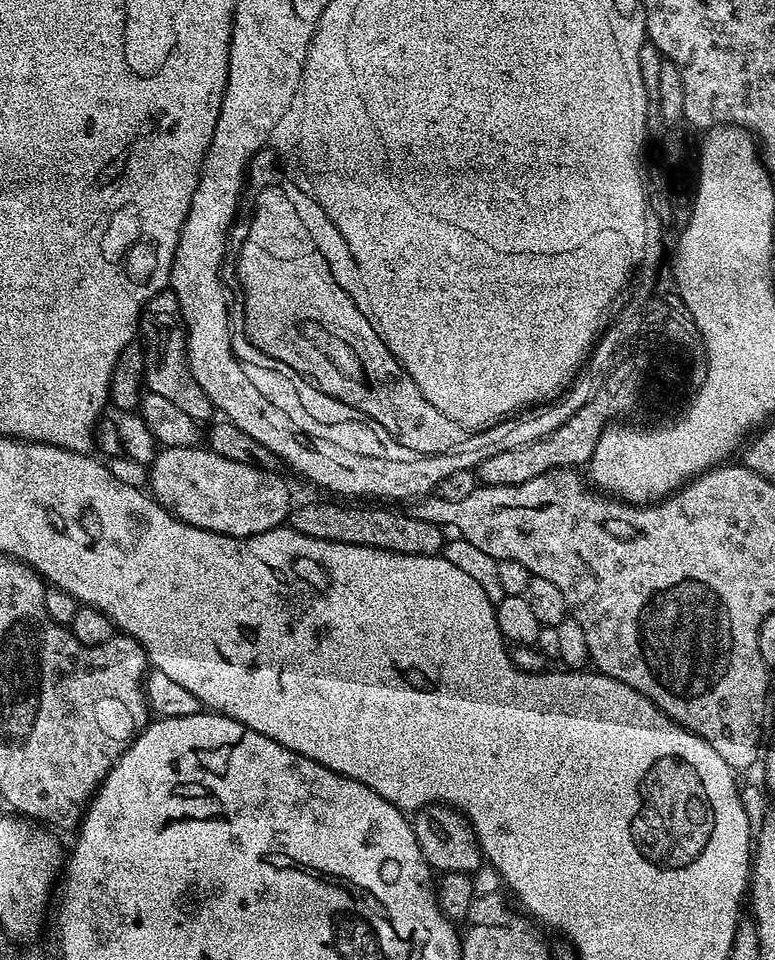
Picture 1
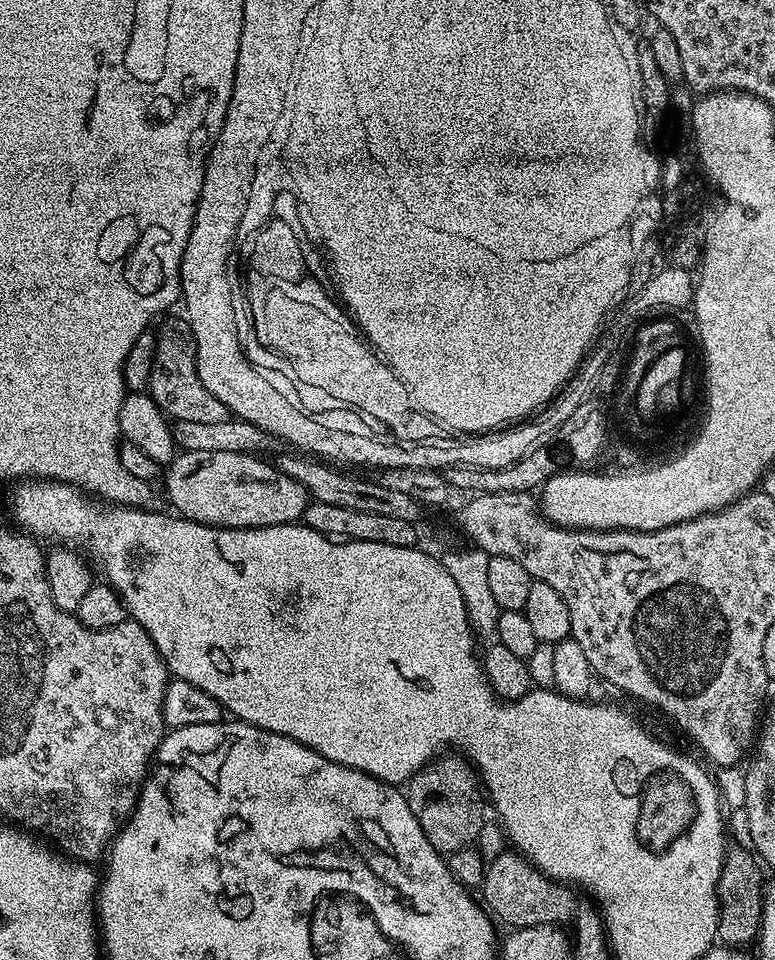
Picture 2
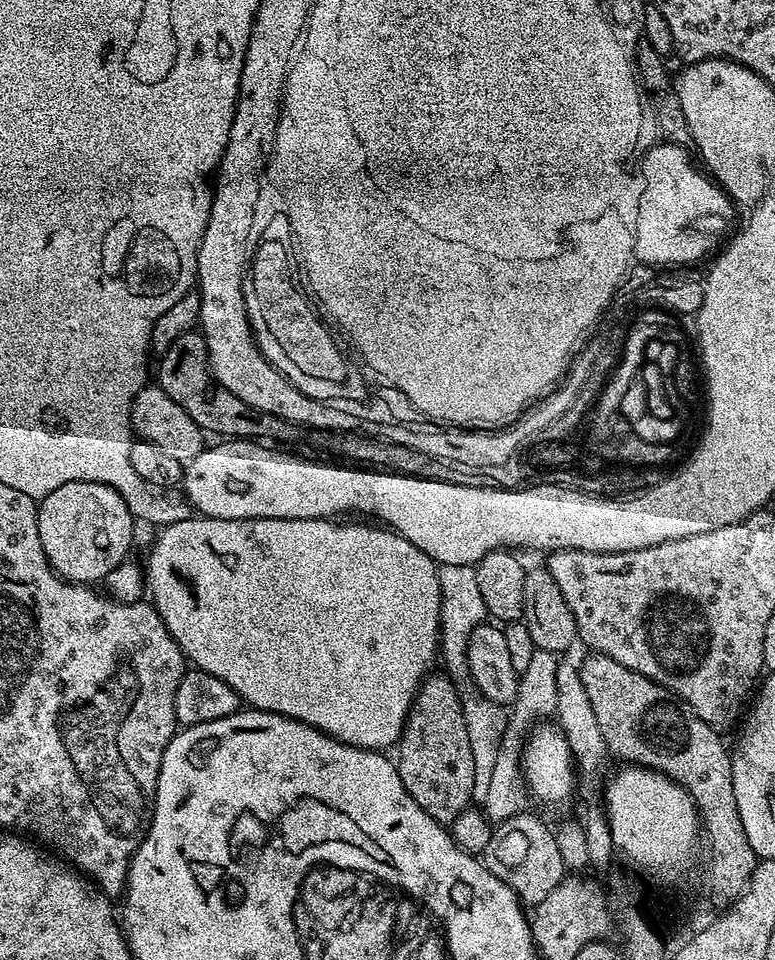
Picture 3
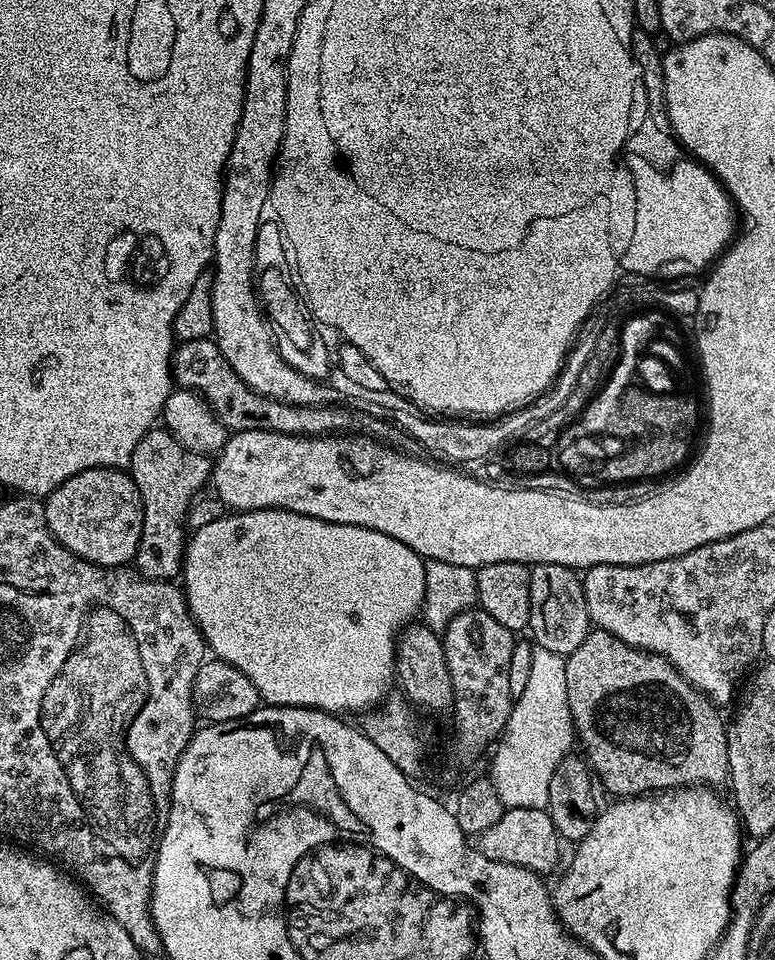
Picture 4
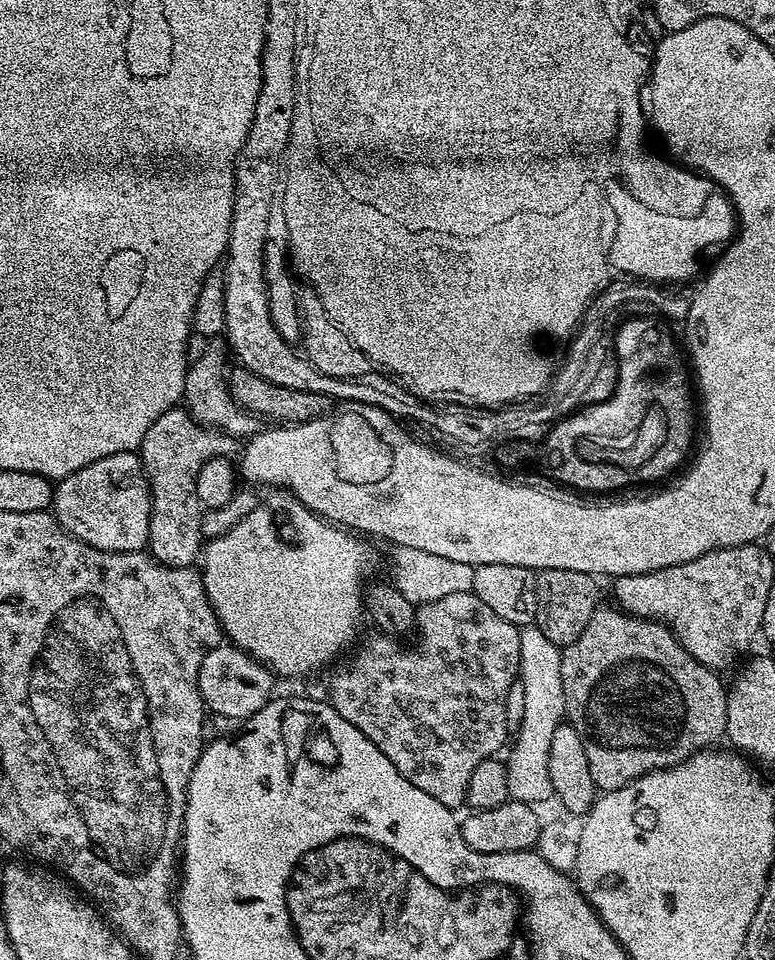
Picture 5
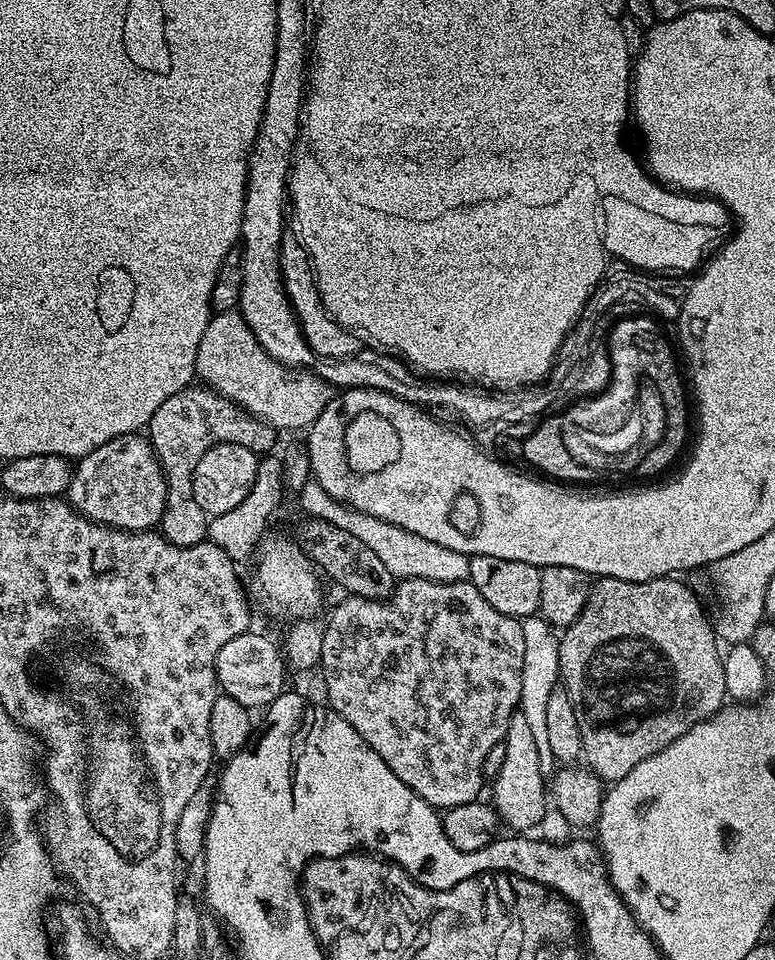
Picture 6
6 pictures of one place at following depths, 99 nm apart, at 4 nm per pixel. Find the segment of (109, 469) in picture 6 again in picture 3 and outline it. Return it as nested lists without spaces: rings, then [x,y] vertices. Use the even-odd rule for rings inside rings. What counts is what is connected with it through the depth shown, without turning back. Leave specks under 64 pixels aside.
[[[66,482],[66,486],[58,486],[54,494],[46,494],[39,501],[36,513],[42,550],[46,550],[53,570],[71,584],[99,585],[99,580],[107,581],[110,570],[129,559],[132,535],[138,524],[114,486],[102,486],[102,482]]]

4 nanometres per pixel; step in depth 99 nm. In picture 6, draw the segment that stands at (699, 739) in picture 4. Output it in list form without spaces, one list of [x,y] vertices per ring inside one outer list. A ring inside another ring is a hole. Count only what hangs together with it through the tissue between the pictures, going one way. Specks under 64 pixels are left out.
[[[605,576],[597,579],[591,585],[589,596],[582,612],[571,625],[563,629],[560,636],[560,678],[562,687],[568,691],[570,702],[574,706],[574,718],[578,718],[578,730],[582,730],[582,753],[583,759],[588,759],[587,767],[604,782],[615,782],[626,778],[638,762],[646,762],[658,750],[670,746],[686,730],[690,730],[698,722],[710,719],[714,713],[725,707],[728,695],[726,688],[726,674],[723,673],[724,656],[722,648],[720,650],[718,637],[713,621],[708,621],[708,616],[704,613],[704,608],[700,605],[700,600],[683,584],[683,579],[672,576],[662,576],[659,580],[643,580],[642,582],[630,582],[629,580],[619,580]]]

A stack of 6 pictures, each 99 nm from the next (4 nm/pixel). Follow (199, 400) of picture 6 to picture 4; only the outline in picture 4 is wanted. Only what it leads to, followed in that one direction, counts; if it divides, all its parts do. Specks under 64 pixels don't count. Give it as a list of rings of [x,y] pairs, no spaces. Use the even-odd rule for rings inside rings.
[[[153,426],[134,446],[130,475],[142,498],[142,538],[134,561],[135,571],[148,580],[175,581],[184,566],[186,531],[184,523],[194,501],[201,495],[200,487],[209,483],[213,461],[207,455],[183,448],[164,426]]]

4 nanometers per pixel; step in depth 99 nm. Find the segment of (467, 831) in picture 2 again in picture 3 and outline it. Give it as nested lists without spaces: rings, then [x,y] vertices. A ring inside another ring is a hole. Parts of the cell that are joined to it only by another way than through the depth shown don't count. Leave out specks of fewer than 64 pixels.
[[[446,674],[436,675],[425,676],[412,702],[412,709],[404,721],[404,734],[398,741],[400,760],[395,761],[395,766],[410,798],[414,798],[430,818],[448,826],[473,803],[474,758],[454,682]]]

